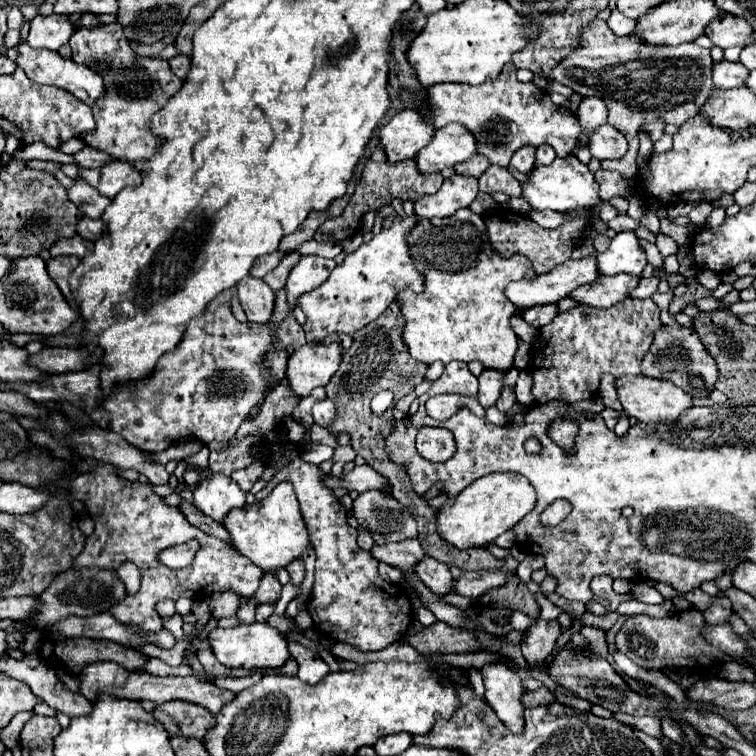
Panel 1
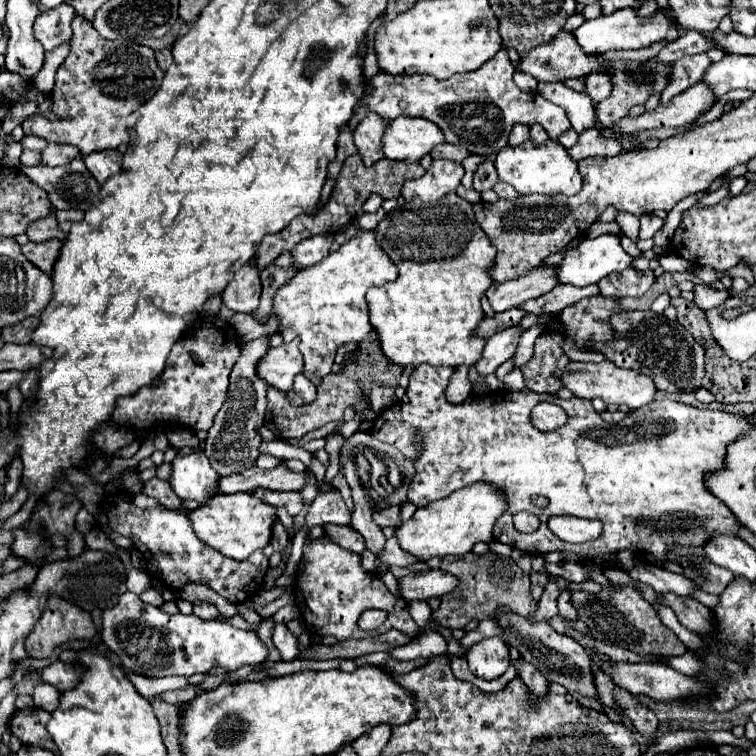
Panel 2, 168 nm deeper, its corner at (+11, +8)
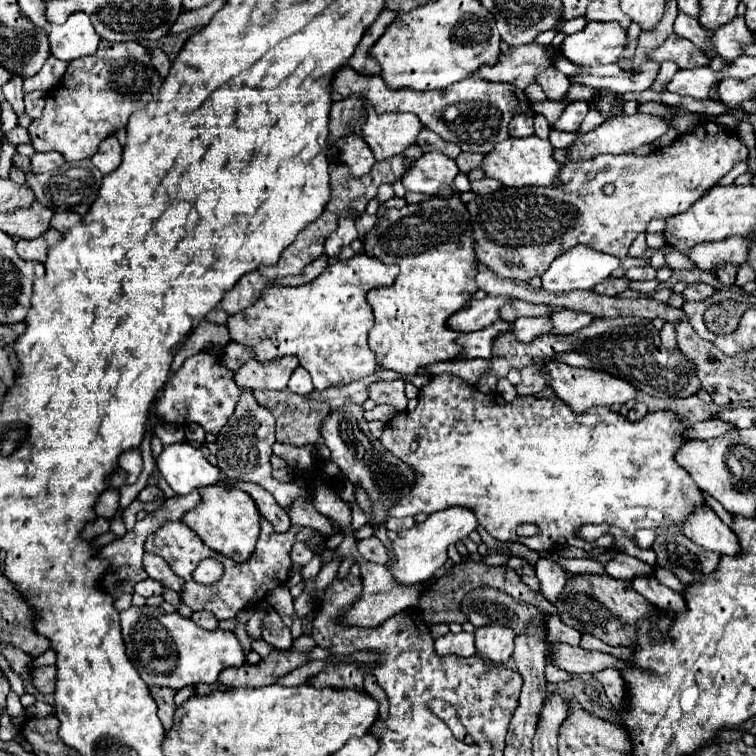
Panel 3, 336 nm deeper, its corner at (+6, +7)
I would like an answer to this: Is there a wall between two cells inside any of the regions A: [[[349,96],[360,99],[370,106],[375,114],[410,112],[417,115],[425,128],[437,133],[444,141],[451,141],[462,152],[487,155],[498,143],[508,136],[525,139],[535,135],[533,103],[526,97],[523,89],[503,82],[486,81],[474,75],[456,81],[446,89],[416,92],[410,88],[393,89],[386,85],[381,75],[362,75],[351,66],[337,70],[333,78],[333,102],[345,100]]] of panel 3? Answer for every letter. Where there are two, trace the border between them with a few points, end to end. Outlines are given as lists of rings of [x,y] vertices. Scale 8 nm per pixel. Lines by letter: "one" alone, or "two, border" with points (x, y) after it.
A: two, border (533, 118), (524, 114), (517, 114), (507, 125), (508, 135)

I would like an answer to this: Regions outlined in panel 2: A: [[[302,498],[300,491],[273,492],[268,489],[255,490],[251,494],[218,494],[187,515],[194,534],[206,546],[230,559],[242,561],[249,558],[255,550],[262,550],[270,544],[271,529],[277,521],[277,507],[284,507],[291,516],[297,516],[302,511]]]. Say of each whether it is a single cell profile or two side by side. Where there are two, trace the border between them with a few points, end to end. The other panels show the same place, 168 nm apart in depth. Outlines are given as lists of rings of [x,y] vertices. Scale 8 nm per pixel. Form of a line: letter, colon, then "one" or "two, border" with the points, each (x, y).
A: two, border (253, 495), (265, 502), (276, 507)

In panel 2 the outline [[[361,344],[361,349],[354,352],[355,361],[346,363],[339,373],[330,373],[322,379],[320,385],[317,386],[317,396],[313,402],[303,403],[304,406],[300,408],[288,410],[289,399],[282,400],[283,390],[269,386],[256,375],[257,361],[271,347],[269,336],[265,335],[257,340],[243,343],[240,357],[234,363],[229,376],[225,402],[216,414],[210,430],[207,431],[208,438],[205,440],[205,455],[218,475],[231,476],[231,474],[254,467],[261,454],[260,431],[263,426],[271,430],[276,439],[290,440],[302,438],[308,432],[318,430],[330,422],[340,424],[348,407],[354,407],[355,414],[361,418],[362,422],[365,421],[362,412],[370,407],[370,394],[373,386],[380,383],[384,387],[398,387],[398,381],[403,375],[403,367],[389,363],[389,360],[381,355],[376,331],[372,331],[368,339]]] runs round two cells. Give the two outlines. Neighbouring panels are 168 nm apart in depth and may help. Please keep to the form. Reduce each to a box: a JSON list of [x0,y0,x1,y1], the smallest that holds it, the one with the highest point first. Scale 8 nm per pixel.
[[265,331,403,440],[205,335,270,476]]

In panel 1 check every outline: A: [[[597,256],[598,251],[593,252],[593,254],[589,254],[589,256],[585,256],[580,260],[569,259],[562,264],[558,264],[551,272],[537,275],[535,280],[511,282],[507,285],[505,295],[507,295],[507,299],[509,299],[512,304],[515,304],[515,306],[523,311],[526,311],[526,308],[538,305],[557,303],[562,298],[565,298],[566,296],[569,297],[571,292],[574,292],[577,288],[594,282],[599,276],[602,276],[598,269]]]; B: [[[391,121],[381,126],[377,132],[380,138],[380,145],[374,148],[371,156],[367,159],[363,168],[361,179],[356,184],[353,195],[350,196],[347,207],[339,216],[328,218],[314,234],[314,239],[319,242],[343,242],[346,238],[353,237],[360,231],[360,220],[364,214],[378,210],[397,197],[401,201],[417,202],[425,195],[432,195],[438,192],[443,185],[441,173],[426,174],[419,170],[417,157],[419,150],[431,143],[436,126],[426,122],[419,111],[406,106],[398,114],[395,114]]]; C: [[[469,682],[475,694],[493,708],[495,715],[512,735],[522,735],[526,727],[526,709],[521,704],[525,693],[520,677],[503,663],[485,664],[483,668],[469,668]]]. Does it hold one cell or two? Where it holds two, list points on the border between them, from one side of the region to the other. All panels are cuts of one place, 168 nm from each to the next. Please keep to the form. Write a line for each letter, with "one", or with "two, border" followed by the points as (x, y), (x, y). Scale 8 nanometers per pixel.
A: one
B: two, border (380, 145), (391, 161), (399, 161), (408, 157), (413, 158)
C: two, border (480, 669), (485, 688), (483, 695), (486, 702)

